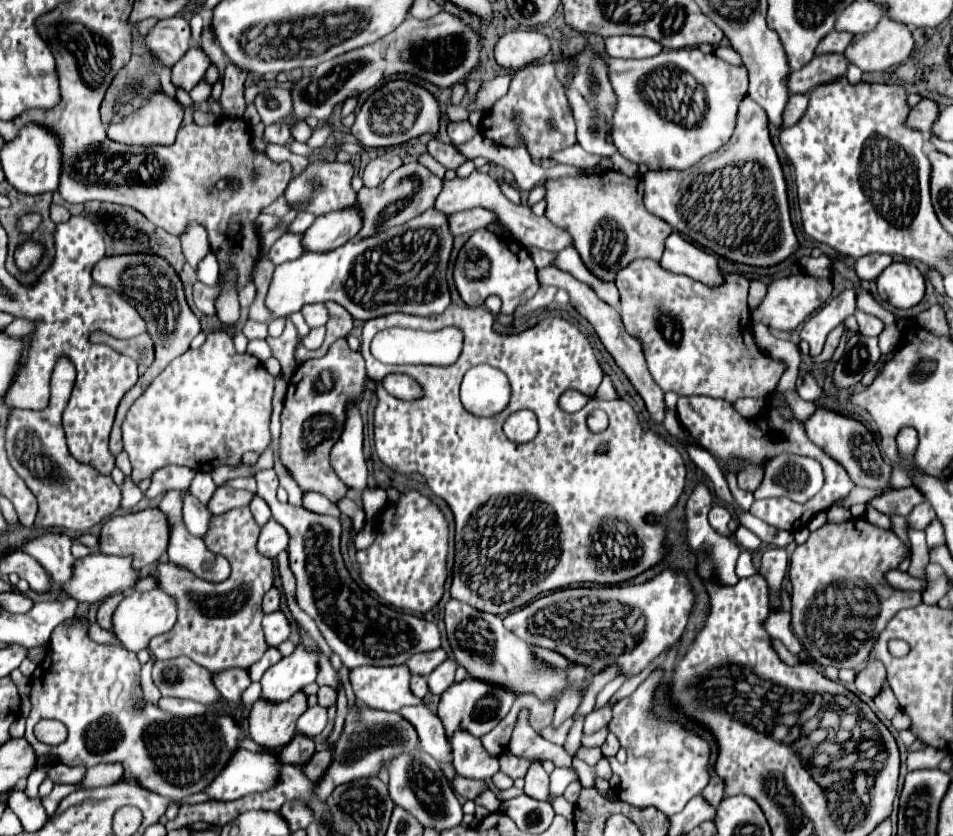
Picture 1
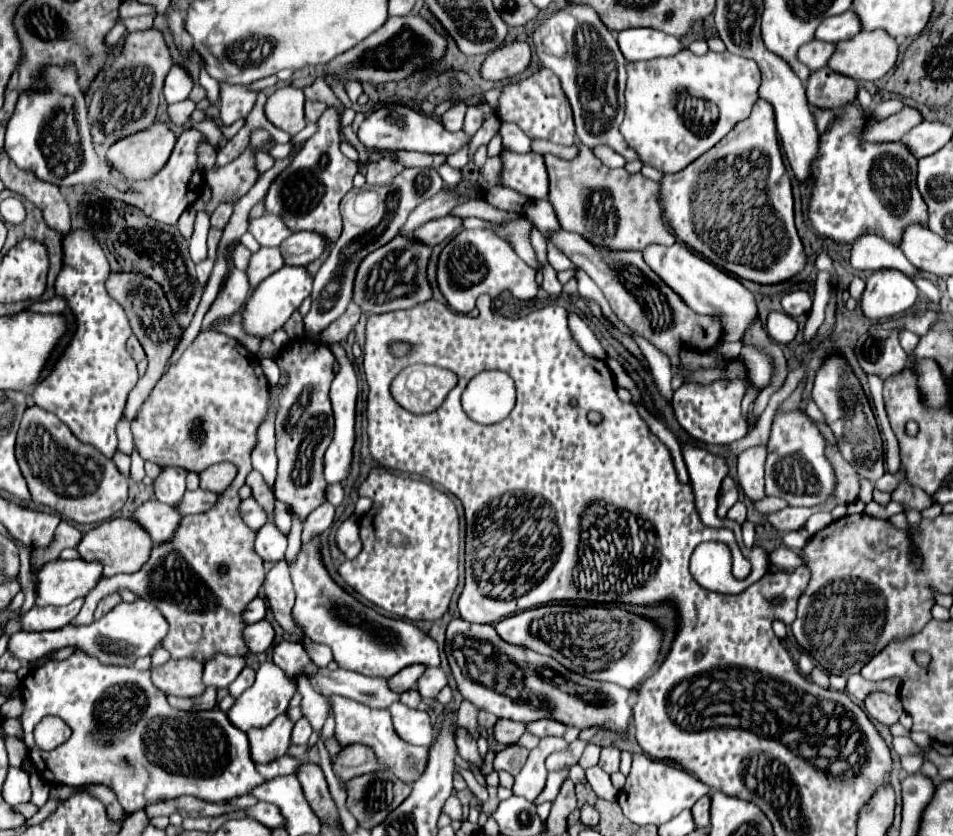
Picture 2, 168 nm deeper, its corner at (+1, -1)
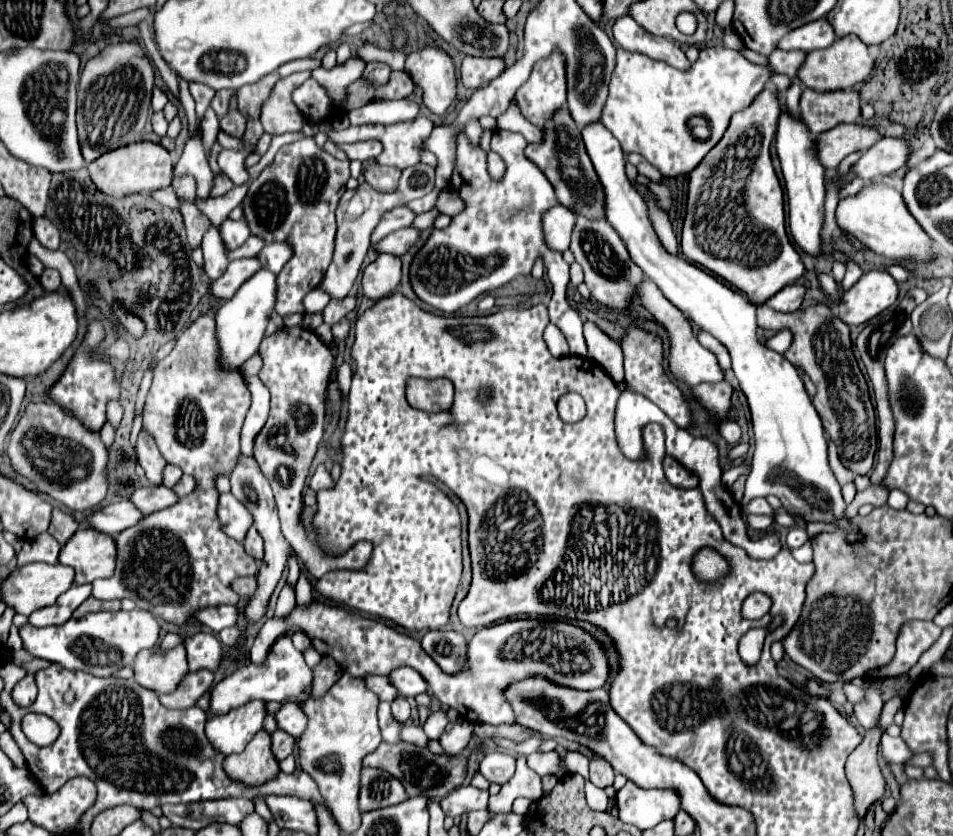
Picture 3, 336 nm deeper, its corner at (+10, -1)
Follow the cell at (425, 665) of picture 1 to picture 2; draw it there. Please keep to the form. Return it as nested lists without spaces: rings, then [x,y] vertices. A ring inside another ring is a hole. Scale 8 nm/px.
[[[408,665],[404,667],[402,671],[398,671],[398,675],[392,675],[390,677],[390,687],[394,687],[394,691],[408,691],[408,689],[414,689],[420,675],[426,671],[426,665]]]

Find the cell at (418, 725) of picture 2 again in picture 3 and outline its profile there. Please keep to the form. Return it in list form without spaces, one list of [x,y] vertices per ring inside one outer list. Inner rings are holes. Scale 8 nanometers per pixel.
[[[379,703],[379,727],[383,733],[383,741],[387,741],[387,743],[399,741],[399,731],[403,725],[391,717],[389,703]]]

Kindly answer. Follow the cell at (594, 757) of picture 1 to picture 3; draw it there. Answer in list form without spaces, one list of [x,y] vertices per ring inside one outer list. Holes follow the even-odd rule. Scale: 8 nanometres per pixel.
[[[591,781],[585,783],[585,797],[587,797],[587,805],[591,809],[597,809],[597,811],[605,811],[607,809],[607,803],[609,803],[607,793],[601,791],[599,787],[593,787]]]

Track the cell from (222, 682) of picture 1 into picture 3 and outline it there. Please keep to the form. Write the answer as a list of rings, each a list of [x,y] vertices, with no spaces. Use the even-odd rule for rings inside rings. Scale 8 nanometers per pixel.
[[[197,633],[185,639],[187,661],[191,671],[199,671],[201,667],[215,671],[221,661],[221,643],[213,633]]]

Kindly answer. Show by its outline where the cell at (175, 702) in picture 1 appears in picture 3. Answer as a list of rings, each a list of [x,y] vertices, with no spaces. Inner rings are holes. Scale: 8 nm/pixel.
[[[201,669],[197,673],[187,673],[181,683],[177,685],[177,689],[173,693],[165,693],[165,695],[159,695],[159,701],[161,705],[169,707],[169,709],[187,709],[187,707],[193,707],[195,701],[205,693],[209,691],[213,685],[213,673],[207,671],[207,669]]]

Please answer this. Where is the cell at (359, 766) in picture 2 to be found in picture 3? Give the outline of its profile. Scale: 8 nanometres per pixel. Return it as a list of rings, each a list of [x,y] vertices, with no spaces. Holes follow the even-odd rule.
[[[399,741],[399,743],[381,743],[381,747],[373,753],[365,757],[367,767],[377,767],[383,769],[387,773],[391,773],[393,777],[397,777],[403,787],[407,789],[409,797],[417,797],[423,795],[427,799],[441,799],[445,795],[449,795],[451,791],[455,791],[457,787],[461,787],[465,775],[467,775],[467,759],[463,755],[435,755],[423,747]]]

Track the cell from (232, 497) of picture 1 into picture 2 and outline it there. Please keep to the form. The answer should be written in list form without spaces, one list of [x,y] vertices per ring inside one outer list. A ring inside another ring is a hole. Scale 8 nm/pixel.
[[[196,489],[196,491],[186,491],[182,499],[182,507],[178,507],[178,513],[190,515],[190,513],[204,513],[212,509],[218,501],[218,493],[206,491],[206,489]]]

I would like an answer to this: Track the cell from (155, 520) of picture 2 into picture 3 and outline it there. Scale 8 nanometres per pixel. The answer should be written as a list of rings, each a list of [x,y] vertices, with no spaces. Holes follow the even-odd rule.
[[[117,501],[101,509],[95,509],[85,523],[89,529],[97,529],[113,537],[117,535],[117,531],[123,531],[125,527],[133,527],[137,519],[141,519],[141,511],[137,511],[137,507],[133,507],[129,501]]]

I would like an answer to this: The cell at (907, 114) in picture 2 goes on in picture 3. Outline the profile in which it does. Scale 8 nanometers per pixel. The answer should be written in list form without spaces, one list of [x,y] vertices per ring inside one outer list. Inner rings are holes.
[[[839,125],[833,127],[815,139],[815,151],[819,163],[825,167],[825,171],[833,171],[839,167],[839,163],[855,153],[855,151],[867,151],[873,143],[881,139],[879,131],[867,125]]]

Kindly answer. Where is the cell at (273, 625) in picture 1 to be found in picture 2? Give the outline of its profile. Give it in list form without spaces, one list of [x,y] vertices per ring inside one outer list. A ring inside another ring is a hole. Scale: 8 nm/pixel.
[[[262,619],[254,625],[248,625],[246,631],[244,631],[244,639],[246,639],[246,645],[252,649],[252,653],[264,653],[272,647],[274,643],[274,627]]]

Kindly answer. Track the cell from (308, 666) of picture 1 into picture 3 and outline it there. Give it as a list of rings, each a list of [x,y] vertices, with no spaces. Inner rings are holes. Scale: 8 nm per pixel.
[[[245,703],[245,707],[221,715],[221,719],[207,719],[207,739],[225,757],[241,753],[261,729],[265,715],[265,703]]]

